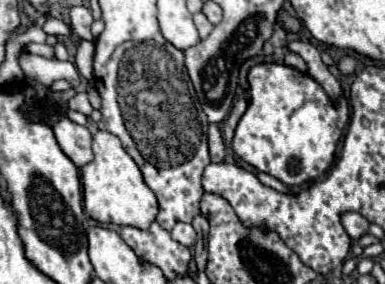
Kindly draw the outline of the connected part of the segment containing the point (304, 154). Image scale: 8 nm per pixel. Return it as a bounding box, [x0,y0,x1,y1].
[234,63,350,187]

